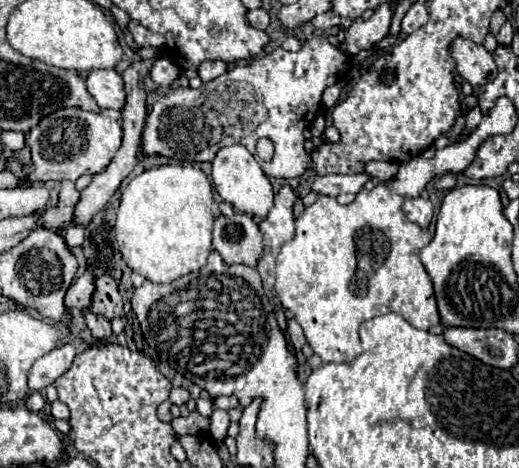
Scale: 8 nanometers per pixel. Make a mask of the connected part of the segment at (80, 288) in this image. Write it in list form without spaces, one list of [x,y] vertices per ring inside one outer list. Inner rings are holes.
[[[86,271],[82,277],[78,277],[78,279],[70,285],[70,289],[68,289],[66,297],[64,297],[66,309],[80,309],[80,311],[86,309],[86,307],[90,305],[90,301],[92,301],[92,293],[94,293],[92,273]]]

